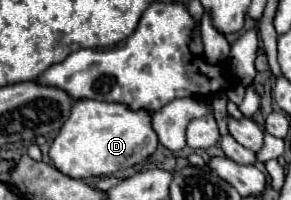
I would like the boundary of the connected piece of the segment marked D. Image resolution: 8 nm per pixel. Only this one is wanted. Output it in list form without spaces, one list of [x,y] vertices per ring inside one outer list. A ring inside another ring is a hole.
[[[76,101],[66,125],[58,131],[50,145],[52,165],[72,179],[106,177],[120,169],[134,167],[154,153],[158,147],[158,137],[150,123],[148,111],[130,111],[120,103],[104,101]]]

